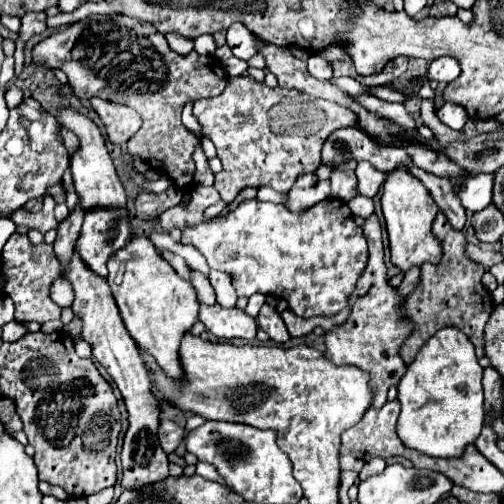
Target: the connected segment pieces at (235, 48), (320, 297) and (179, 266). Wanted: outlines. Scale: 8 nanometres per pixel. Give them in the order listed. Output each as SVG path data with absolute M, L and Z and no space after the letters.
M232 23L226 31L226 39L228 39L228 47L232 55L236 55L238 59L246 61L256 53L252 43L252 33L242 23Z
M258 199L242 201L232 213L204 221L182 231L182 243L192 243L206 257L210 269L224 271L232 277L232 285L238 295L250 297L254 293L276 295L290 303L290 311L300 317L312 315L334 315L346 307L346 297L352 293L364 263L368 259L366 239L362 227L354 223L352 211L340 199L328 199L316 203L308 211L292 213L284 205L262 203Z
M160 251L162 253L162 257L184 277L184 279L188 279L188 271L190 271L190 267L186 265L186 261L182 259L182 257L178 257L178 255L174 255L174 253L170 253L170 251Z

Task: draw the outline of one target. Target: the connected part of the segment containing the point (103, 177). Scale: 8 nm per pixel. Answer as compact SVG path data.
M68 105L56 109L56 119L64 129L72 131L80 139L80 147L70 155L70 171L72 171L76 193L80 197L82 207L88 209L88 207L96 207L96 205L124 205L128 201L126 191L122 187L122 181L116 173L116 167L110 159L104 137L100 133L100 129L96 127L96 123L90 117L82 115L80 111L76 111L74 107L68 107Z

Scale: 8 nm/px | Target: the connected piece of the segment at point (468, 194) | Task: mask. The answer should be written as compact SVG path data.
M478 173L468 177L458 191L458 197L466 211L476 213L492 203L492 173Z

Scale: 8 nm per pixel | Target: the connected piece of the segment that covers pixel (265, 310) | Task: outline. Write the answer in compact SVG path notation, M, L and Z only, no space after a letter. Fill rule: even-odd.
M266 303L266 305L260 309L256 321L258 321L258 327L264 329L264 331L270 335L272 341L286 343L286 341L290 339L290 335L288 335L288 331L286 331L286 325L284 325L280 313L278 313L272 305Z

